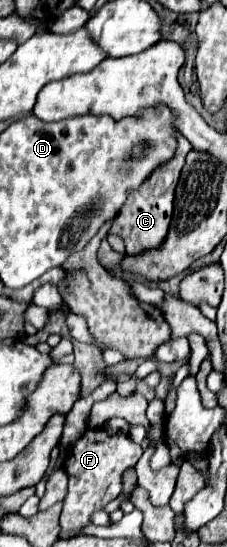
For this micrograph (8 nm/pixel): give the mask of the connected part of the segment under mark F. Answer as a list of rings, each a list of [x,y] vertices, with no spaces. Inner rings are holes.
[[[88,429],[66,453],[64,471],[70,479],[68,495],[60,515],[62,531],[82,529],[90,523],[90,515],[104,509],[106,503],[114,501],[122,491],[122,475],[136,465],[142,455],[142,447],[136,445],[126,433],[110,433],[106,429]]]

